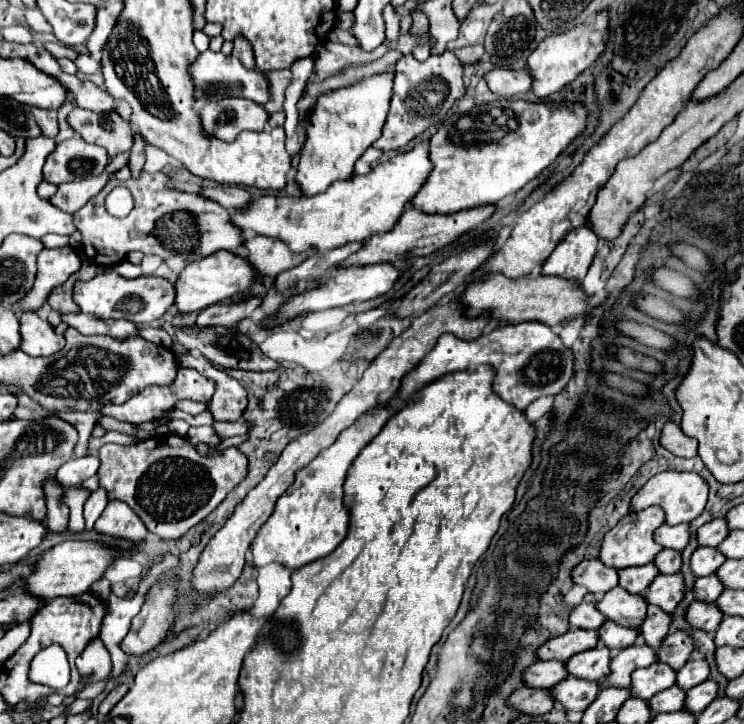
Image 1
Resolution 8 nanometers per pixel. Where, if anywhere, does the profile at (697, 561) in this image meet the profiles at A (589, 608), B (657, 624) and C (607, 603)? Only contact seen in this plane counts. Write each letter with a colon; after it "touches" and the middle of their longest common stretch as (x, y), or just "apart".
A: apart
B: apart
C: apart

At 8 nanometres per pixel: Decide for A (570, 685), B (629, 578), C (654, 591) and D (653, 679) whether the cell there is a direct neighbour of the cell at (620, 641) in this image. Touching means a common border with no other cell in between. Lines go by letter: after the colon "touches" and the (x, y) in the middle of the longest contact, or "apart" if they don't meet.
A: apart
B: apart
C: apart
D: apart

